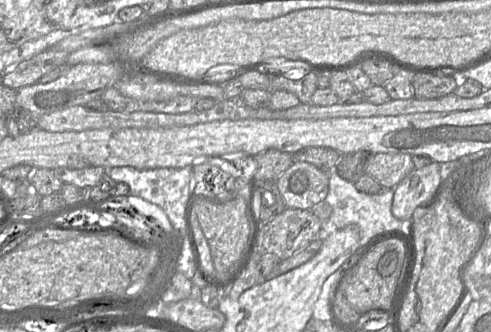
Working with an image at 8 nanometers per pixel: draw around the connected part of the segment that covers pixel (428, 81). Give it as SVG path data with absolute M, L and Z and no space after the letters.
M428 73L413 74L414 97L435 99L454 93L457 86L466 81L465 74L436 76Z

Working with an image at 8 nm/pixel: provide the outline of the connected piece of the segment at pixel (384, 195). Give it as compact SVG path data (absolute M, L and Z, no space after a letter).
M337 170L329 173L329 193L325 201L332 207L329 228L341 229L356 225L360 230L360 246L373 239L391 232L406 229L407 220L396 218L392 212L394 188L384 188L378 194L367 194L359 191L354 183L340 176Z

